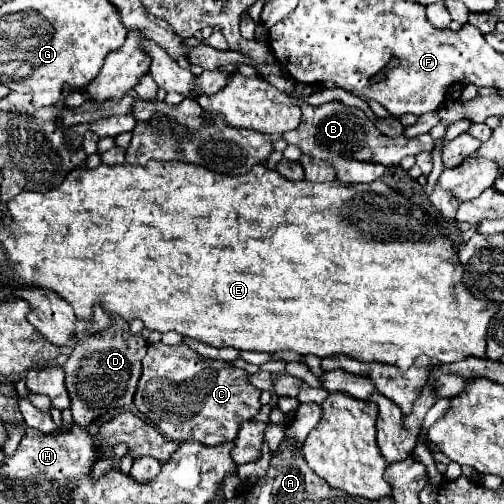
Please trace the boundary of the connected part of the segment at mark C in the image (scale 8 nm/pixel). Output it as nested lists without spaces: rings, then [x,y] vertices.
[[[150,344],[142,358],[142,378],[134,406],[170,440],[198,440],[206,446],[232,442],[238,426],[252,420],[260,410],[260,390],[250,386],[248,374],[222,360],[202,358],[184,344]]]

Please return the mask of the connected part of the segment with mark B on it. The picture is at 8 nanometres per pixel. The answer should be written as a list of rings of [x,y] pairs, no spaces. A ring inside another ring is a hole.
[[[328,102],[322,106],[304,104],[300,126],[292,132],[286,132],[282,138],[288,144],[298,146],[306,156],[324,162],[334,162],[338,158],[344,160],[354,158],[360,162],[376,162],[384,166],[398,166],[402,158],[416,156],[420,152],[430,152],[434,148],[434,140],[430,134],[422,134],[416,138],[408,138],[408,136],[388,138],[370,122],[370,118],[360,108],[352,108],[340,102]]]

